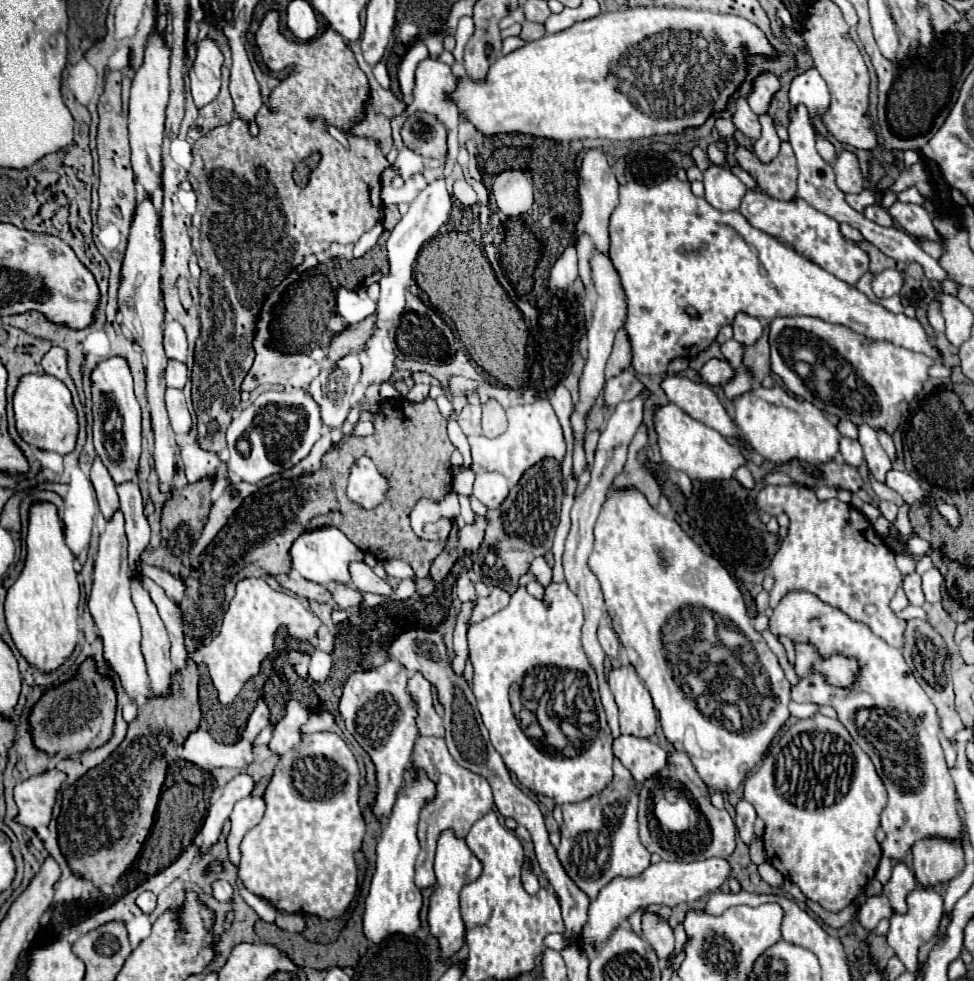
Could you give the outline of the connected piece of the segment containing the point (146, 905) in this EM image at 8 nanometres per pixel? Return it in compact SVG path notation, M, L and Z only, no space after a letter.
M141 893L139 897L137 897L137 905L139 905L139 909L143 911L143 913L153 913L153 909L155 909L155 895L153 893Z

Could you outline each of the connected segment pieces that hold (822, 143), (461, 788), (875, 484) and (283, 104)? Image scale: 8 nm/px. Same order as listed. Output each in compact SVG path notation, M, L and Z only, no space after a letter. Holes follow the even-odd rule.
M817 135L817 151L821 153L821 157L823 157L827 163L833 163L833 161L835 161L835 157L837 157L837 153L835 153L833 145L831 145L831 143L827 143L827 139L823 139L821 135Z
M419 737L415 745L415 755L413 755L413 767L423 769L427 777L437 785L437 793L431 801L425 803L425 809L421 811L421 821L419 821L419 841L421 841L421 853L417 861L423 861L423 867L415 867L415 885L419 889L431 887L435 883L433 877L433 855L435 855L435 841L443 829L453 829L459 837L465 837L467 831L473 827L477 819L487 815L493 809L493 795L491 787L485 777L461 767L451 753L447 751L445 739L443 737ZM425 819L427 821L425 821ZM427 851L427 857L425 857Z
M869 473L869 481L871 481L871 489L875 491L875 495L877 495L879 499L893 501L895 505L901 505L901 503L903 503L903 501L901 501L901 497L897 497L897 493L893 493L893 489L889 489L885 483L879 483L879 481L875 481L871 473Z
M327 29L325 33L303 45L299 63L295 63L291 75L287 75L271 91L269 105L277 107L277 111L271 113L267 105L259 109L257 137L249 137L245 123L241 119L235 119L231 125L209 131L193 145L191 175L197 183L197 211L193 215L191 241L201 267L201 335L195 347L193 407L197 415L197 441L205 451L217 453L227 447L225 431L239 401L241 381L255 357L251 347L255 317L269 289L283 279L285 271L297 267L305 255L325 251L329 243L355 243L365 231L375 225L377 217L381 217L381 185L377 175L389 165L389 161L376 143L357 139L350 133L349 151L345 151L345 147L337 143L323 125L323 119L335 127L347 127L357 121L359 115L363 115L361 107L367 95L369 83L365 79L365 73L359 69L353 51L337 31ZM299 83L309 83L309 95L305 95L307 89L303 89L301 95ZM315 151L321 153L321 161L311 173L307 187L299 187L293 181L293 169Z

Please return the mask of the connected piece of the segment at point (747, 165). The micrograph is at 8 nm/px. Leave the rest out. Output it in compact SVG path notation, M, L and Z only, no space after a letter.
M781 141L781 149L771 163L763 163L747 147L737 147L735 159L771 199L789 201L797 195L797 165L789 141Z

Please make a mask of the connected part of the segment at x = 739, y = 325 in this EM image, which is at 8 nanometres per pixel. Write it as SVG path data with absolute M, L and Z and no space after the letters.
M737 313L735 321L733 321L733 333L735 333L735 341L749 347L761 337L763 325L757 317L751 317L747 313Z

